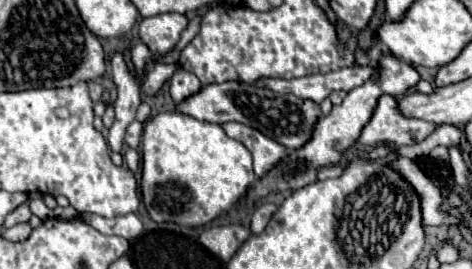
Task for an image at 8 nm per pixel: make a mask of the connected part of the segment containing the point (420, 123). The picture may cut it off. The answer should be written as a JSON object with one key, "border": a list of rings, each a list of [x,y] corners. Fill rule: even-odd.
{"border":[[[383,94],[383,98],[379,98],[375,106],[375,114],[361,130],[359,142],[371,148],[385,142],[391,142],[397,146],[411,146],[411,144],[423,142],[433,130],[435,130],[435,124],[431,122],[403,116],[397,110],[397,100],[393,96]]]}

